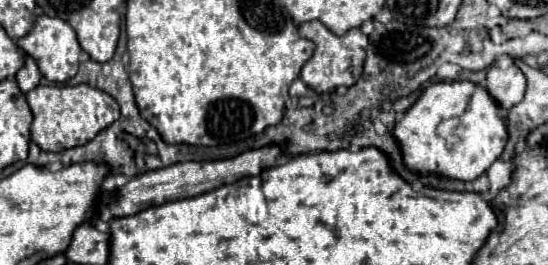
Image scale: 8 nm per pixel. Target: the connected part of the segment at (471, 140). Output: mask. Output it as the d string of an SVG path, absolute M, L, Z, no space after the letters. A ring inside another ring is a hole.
M456 80L456 82L432 82L430 86L426 86L420 98L404 112L402 120L396 122L396 126L392 128L392 136L402 152L404 166L410 172L416 172L420 176L436 174L436 176L468 182L484 174L492 166L492 162L502 154L506 140L508 140L508 130L506 130L506 120L500 118L498 104L490 98L486 88L480 88L474 82ZM448 118L458 118L458 126L452 132L452 136L456 138L454 142L446 142L446 138L442 138L442 134L438 132L438 124Z

